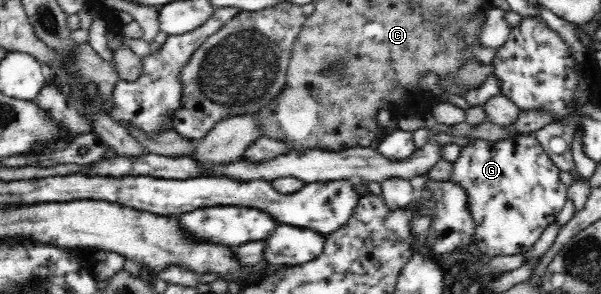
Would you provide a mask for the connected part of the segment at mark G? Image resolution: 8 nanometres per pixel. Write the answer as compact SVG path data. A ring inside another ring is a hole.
M535 133L530 137L513 137L497 142L474 139L470 145L463 146L463 154L453 162L453 175L450 180L457 181L467 191L467 203L476 222L474 242L487 258L506 254L527 252L540 238L541 233L557 220L557 213L565 204L567 185L559 181L561 170L553 164L543 150Z

